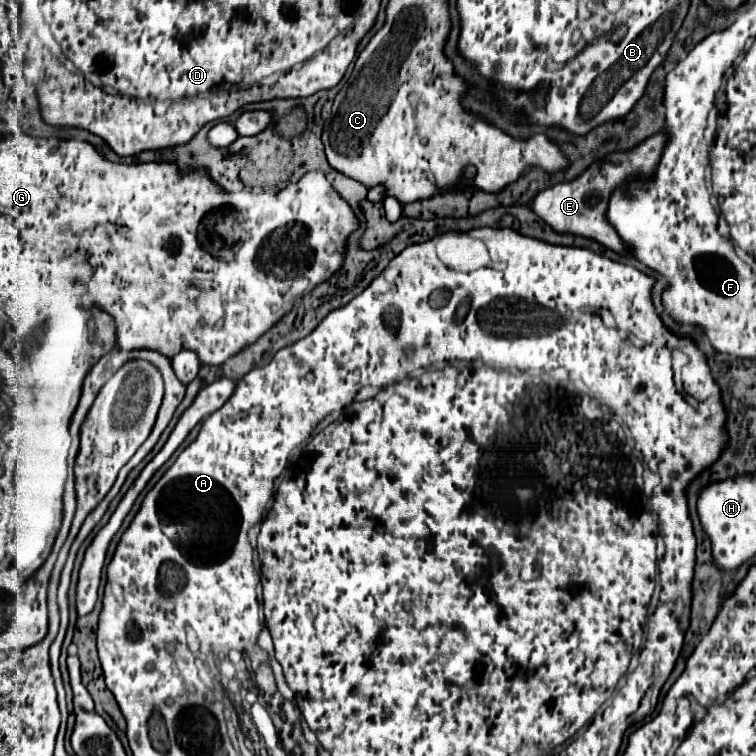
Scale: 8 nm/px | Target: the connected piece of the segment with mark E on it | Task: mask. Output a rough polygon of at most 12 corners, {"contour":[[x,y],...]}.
{"contour":[[666,136],[546,188],[532,212],[560,234],[626,254],[606,220],[616,186],[652,174]]}

